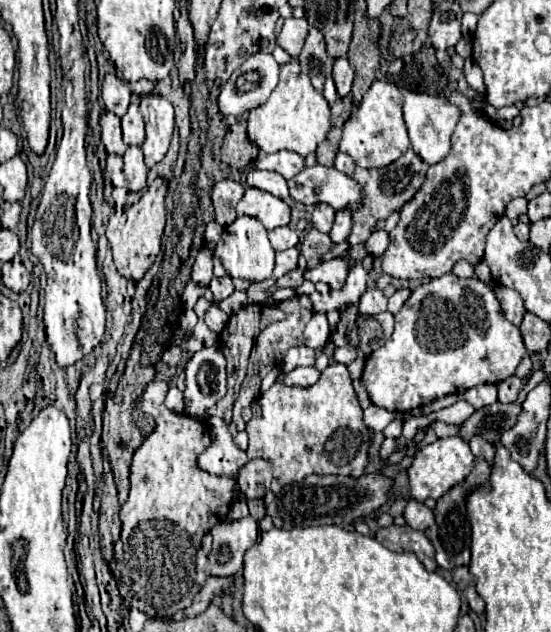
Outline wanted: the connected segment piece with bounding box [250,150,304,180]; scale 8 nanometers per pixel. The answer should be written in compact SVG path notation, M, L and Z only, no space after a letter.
M280 150L274 154L260 154L252 164L252 168L258 170L272 170L282 174L286 180L296 176L304 168L304 158L298 154L292 154L288 150Z

